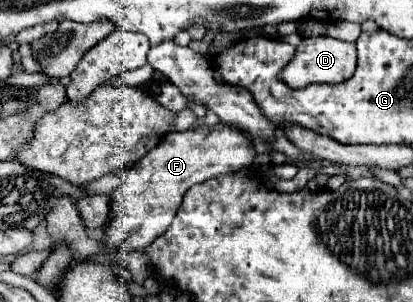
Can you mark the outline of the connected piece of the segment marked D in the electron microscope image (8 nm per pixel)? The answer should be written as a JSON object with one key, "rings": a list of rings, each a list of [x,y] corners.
{"rings":[[[318,36],[318,38],[304,38],[302,44],[296,48],[294,60],[282,70],[282,80],[292,86],[292,88],[304,88],[314,82],[344,82],[354,74],[356,68],[356,44],[338,40],[338,38],[328,38],[328,36]]]}

